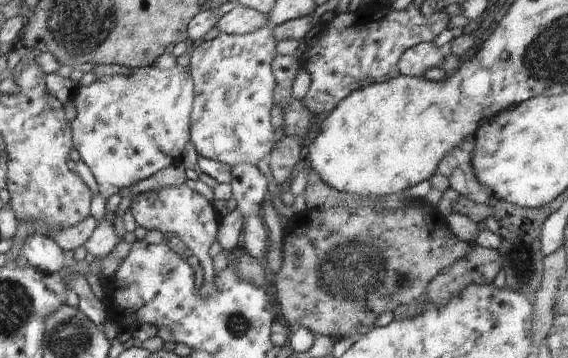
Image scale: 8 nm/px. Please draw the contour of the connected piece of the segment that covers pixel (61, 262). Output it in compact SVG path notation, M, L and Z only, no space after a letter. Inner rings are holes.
M29 234L25 239L20 254L34 268L50 275L66 266L64 251L50 236Z

